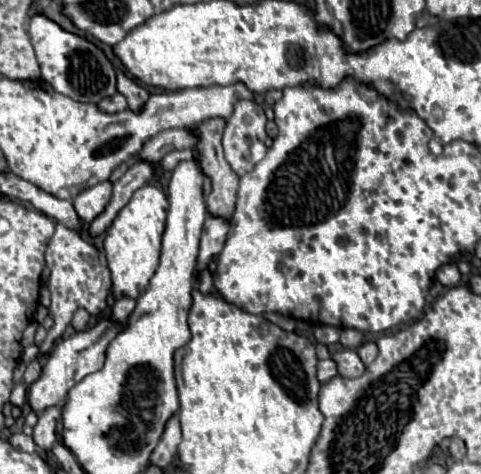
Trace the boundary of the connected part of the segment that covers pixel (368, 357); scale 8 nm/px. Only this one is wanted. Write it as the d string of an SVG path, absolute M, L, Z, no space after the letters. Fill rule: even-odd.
M363 343L359 349L357 349L357 355L361 357L361 361L365 365L369 365L375 357L377 357L377 345L375 343Z

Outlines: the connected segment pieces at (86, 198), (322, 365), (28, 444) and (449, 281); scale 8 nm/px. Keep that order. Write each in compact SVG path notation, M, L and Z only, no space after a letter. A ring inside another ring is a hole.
M103 181L103 183L97 183L95 187L89 187L87 191L81 191L73 199L73 207L83 223L91 223L103 211L109 199L111 199L111 183Z
M325 359L325 361L317 363L317 379L321 383L325 383L327 379L333 379L335 375L337 375L337 367L335 367L333 359Z
M13 433L9 439L7 439L17 451L27 451L27 453L33 453L37 451L37 445L33 443L33 439L29 435L23 435L23 433Z
M443 265L437 273L435 273L435 277L443 283L443 285L447 285L447 287L453 287L453 285L457 285L459 283L459 271L457 271L457 267L451 267L451 265Z

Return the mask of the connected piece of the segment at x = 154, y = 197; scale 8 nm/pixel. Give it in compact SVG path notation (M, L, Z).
M147 183L133 193L131 201L119 211L119 215L107 229L103 247L105 247L105 255L107 255L111 279L113 279L115 297L129 295L129 297L137 299L149 285L149 279L153 277L157 263L159 263L165 215L167 215L165 193L159 187Z

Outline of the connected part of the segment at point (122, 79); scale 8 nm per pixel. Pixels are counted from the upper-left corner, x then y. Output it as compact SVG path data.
M117 71L117 91L127 99L131 111L141 111L143 105L147 103L147 99L149 99L147 89L141 87L141 85L137 85L123 71Z

